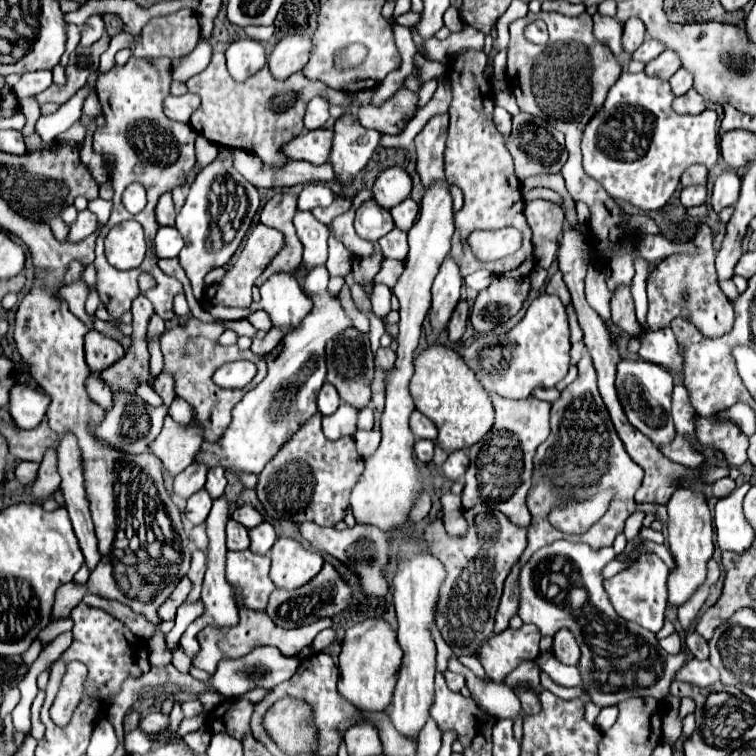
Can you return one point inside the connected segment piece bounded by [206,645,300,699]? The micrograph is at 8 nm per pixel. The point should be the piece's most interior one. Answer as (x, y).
(265, 666)

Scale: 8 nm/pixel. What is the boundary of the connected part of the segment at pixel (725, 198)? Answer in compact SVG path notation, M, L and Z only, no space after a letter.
M734 169L724 171L712 189L712 209L714 213L720 213L724 207L730 207L738 201L740 195L740 177Z

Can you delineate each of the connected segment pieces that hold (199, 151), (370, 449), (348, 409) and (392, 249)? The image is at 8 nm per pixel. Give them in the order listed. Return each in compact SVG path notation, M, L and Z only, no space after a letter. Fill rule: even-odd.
M198 135L198 139L196 139L196 167L204 167L204 165L208 165L214 157L216 157L216 143L212 143L212 141L208 141L204 135Z
M378 429L358 431L354 435L354 441L356 441L356 449L358 449L360 457L370 457L380 445L380 431Z
M340 403L338 411L334 415L322 417L322 431L328 439L336 441L344 435L354 435L356 421L358 421L358 411L348 403Z
M392 229L392 233L384 235L380 241L380 251L386 259L400 259L404 261L408 255L408 243L406 243L406 233L400 229Z

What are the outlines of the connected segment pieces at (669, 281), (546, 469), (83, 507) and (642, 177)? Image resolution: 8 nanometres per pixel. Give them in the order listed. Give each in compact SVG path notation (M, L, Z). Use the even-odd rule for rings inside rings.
M696 243L696 253L676 253L662 259L654 271L648 275L648 313L646 325L648 331L658 331L668 327L676 317L688 317L704 337L720 337L732 329L734 309L728 297L718 287L718 277L714 269L716 251L712 245Z
M586 355L578 363L578 379L570 383L558 401L552 403L550 413L552 433L548 439L536 449L534 457L534 471L532 471L532 487L528 491L526 503L528 509L534 511L534 519L528 527L528 547L524 555L534 555L540 547L550 545L556 539L580 541L590 545L592 549L602 549L614 543L616 535L622 533L624 521L636 511L634 493L642 481L642 469L630 459L624 451L624 445L610 421L610 415L602 403L602 397L596 387L596 369L592 359ZM600 489L612 489L612 501L608 511L600 521L592 525L590 531L584 535L564 535L556 531L548 523L548 513L562 505L566 493L580 493L580 495L594 495Z
M64 433L64 437L60 437L58 441L58 473L62 477L60 489L64 493L64 501L66 501L66 509L70 513L72 525L74 525L74 533L80 541L80 549L84 553L84 563L86 567L92 571L96 569L98 561L100 561L100 551L98 551L98 541L96 541L96 533L94 533L94 523L90 517L90 505L88 505L88 497L86 497L86 489L84 489L84 475L82 475L82 461L80 461L80 447L76 445L76 437L72 437L72 433Z
M624 71L620 79L612 85L604 107L592 117L592 121L584 129L582 137L582 153L584 153L584 169L590 177L594 177L610 197L630 203L642 211L658 211L672 197L676 183L686 167L702 163L708 169L718 159L718 131L716 131L716 113L706 109L700 115L678 115L672 111L674 93L670 91L670 83L658 77L648 77L642 73Z

